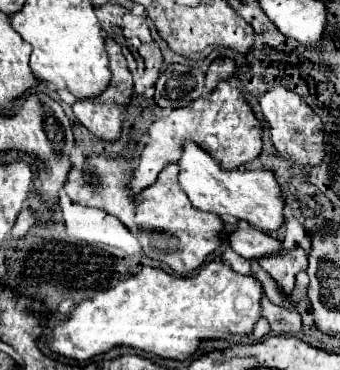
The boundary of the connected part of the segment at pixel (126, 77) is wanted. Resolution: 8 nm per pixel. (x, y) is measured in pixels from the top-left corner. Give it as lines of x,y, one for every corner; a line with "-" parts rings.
106,38
106,50
110,56
110,70
112,70
112,82
108,86
108,90
94,100
78,100
72,110
76,114
76,118
100,140
104,142
116,142
120,138
122,132
122,124
126,118
126,106
132,100
132,74
128,70
126,58
122,56
122,48
118,42
114,42
112,38

